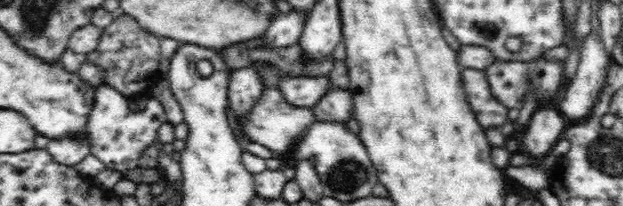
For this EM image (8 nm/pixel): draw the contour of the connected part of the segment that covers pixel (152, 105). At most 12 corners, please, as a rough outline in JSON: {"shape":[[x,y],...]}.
{"shape":[[101,83],[86,133],[90,154],[120,173],[159,144],[168,123],[152,98],[131,110]]}

